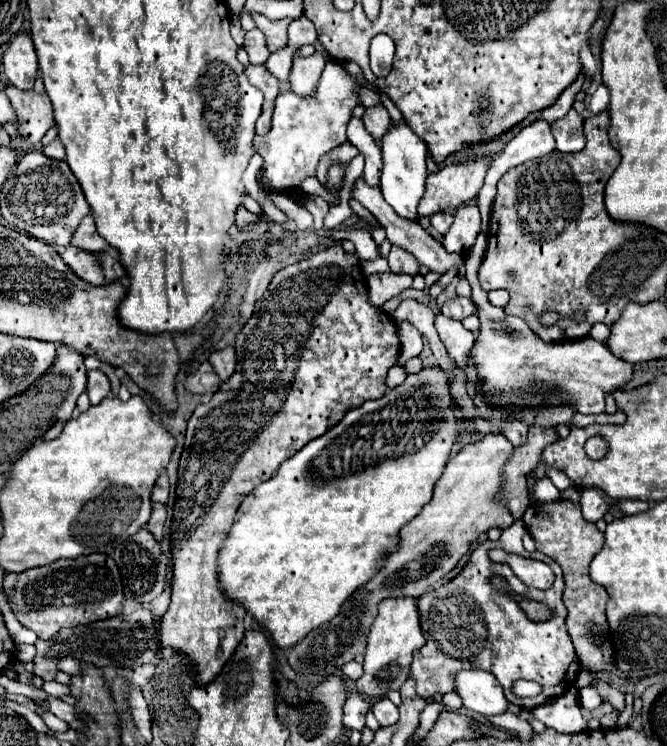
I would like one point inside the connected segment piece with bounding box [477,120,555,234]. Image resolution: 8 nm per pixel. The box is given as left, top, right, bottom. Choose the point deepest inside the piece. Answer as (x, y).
(535, 140)

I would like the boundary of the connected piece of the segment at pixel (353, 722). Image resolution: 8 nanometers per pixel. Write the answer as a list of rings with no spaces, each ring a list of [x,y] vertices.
[[[351,692],[345,702],[345,728],[357,728],[363,730],[365,726],[365,714],[371,710],[371,698],[367,698],[363,692]]]

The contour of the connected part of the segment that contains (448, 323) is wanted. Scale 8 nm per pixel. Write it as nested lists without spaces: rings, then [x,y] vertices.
[[[443,314],[435,316],[435,328],[439,332],[441,342],[447,348],[449,358],[455,362],[459,370],[465,372],[471,358],[471,348],[475,344],[475,336],[469,330],[465,330],[459,320],[451,320]]]

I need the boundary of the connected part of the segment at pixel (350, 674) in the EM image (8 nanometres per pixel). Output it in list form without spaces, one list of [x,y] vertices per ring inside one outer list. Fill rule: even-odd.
[[[347,662],[345,666],[343,666],[343,676],[345,678],[351,678],[351,680],[359,680],[361,678],[361,674],[363,674],[363,664],[359,664],[359,662]]]

